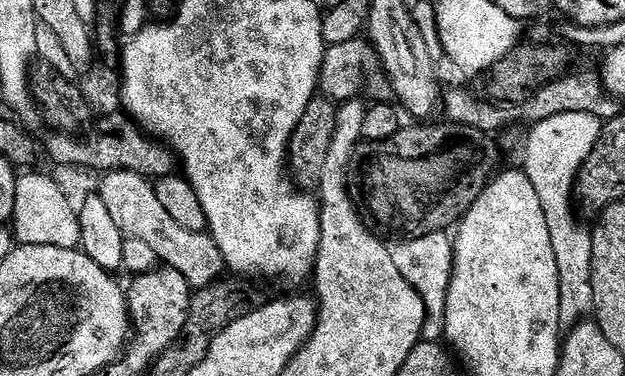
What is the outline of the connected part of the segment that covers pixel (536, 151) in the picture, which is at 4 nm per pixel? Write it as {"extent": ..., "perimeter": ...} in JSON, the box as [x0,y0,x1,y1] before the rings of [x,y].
{"extent":[522,114,602,326],"perimeter":[[[557,114],[554,118],[546,118],[540,124],[531,125],[532,133],[528,136],[528,145],[524,148],[524,164],[522,170],[530,178],[531,184],[534,186],[534,191],[538,193],[538,202],[542,202],[542,214],[546,214],[546,226],[550,226],[550,242],[554,246],[554,258],[558,266],[558,286],[560,287],[560,322],[561,325],[571,326],[581,323],[582,318],[588,318],[593,315],[592,307],[594,306],[594,286],[592,285],[592,233],[586,227],[576,221],[576,212],[572,209],[572,200],[574,204],[574,189],[576,182],[580,178],[580,171],[586,162],[586,158],[590,158],[590,150],[594,150],[594,146],[600,137],[600,129],[602,122],[598,118],[594,118],[594,114]]]}

